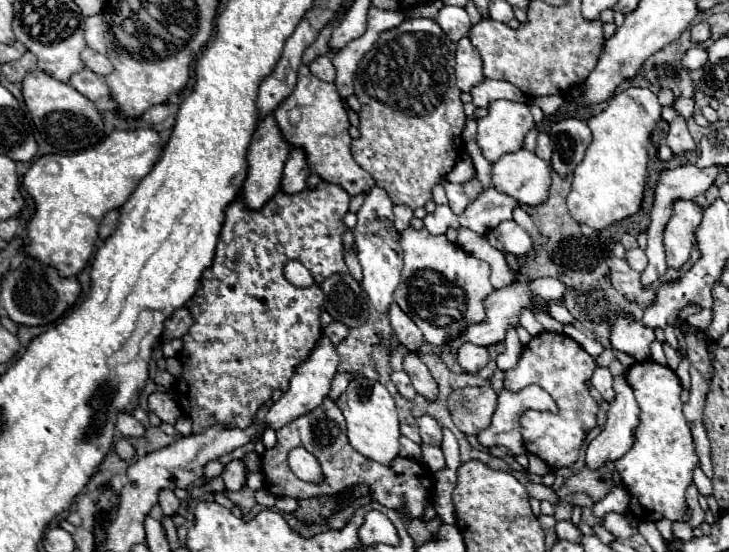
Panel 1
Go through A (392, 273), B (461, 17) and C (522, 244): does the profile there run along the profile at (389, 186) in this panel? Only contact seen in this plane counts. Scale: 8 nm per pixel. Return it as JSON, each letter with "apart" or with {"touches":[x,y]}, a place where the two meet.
{"A":{"touches":[386,192]},"B":{"touches":[443,32]},"C":"apart"}

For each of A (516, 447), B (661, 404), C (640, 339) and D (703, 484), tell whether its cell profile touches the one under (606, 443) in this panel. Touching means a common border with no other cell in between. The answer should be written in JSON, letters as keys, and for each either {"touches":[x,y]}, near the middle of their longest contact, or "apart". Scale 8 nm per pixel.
{"A":"apart","B":{"touches":[639,417]},"C":"apart","D":"apart"}

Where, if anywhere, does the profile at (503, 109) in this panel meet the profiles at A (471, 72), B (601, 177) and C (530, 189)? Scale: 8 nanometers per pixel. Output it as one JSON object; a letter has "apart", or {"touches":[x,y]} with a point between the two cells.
{"A":"apart","B":"apart","C":{"touches":[506,154]}}

